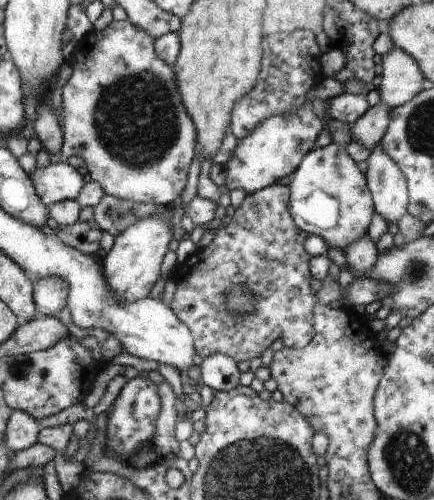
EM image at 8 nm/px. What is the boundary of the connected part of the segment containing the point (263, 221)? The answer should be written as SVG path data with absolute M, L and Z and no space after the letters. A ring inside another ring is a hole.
M279 182L256 193L245 195L240 207L235 209L231 222L218 231L206 247L197 247L186 261L188 273L176 279L176 291L172 301L167 303L179 319L191 329L195 336L196 353L203 359L222 353L236 363L262 357L262 353L277 339L282 339L286 347L303 348L315 337L315 305L310 285L311 256L304 249L308 233L302 231L291 215L291 192L288 185ZM235 285L245 285L252 290L254 311L240 315L230 311L226 295Z

